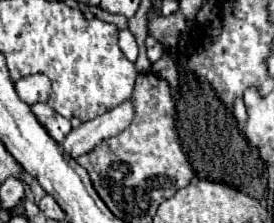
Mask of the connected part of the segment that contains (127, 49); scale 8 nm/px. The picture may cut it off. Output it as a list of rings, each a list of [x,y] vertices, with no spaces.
[[[129,29],[120,30],[119,47],[127,56],[127,60],[131,60],[131,62],[137,60],[137,42],[135,42],[135,38]]]

